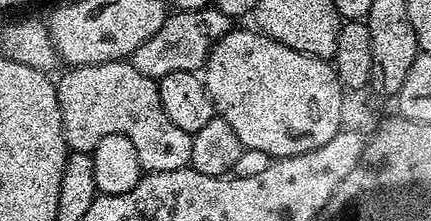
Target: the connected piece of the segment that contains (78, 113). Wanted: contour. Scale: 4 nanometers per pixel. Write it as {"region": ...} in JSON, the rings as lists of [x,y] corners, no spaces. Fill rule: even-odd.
{"region":[[[115,60],[105,64],[82,64],[67,69],[61,80],[55,81],[58,94],[58,106],[62,110],[62,130],[64,140],[74,152],[92,153],[106,138],[106,134],[126,134],[130,142],[138,150],[138,162],[145,173],[178,170],[190,165],[190,146],[192,137],[186,130],[178,130],[174,122],[166,118],[166,110],[162,110],[162,98],[157,81],[146,78],[146,74],[138,74],[138,70],[130,62]]]}

